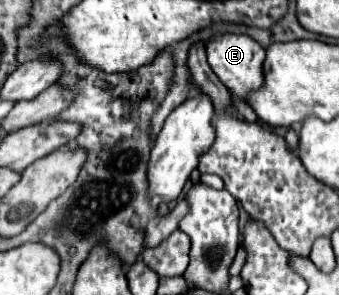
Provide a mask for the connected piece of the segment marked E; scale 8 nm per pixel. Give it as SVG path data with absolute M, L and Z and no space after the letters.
M218 33L206 43L206 55L212 71L218 75L218 79L234 91L238 97L244 99L244 93L250 89L258 89L262 85L262 61L264 61L264 47L258 45L250 35L246 33Z

